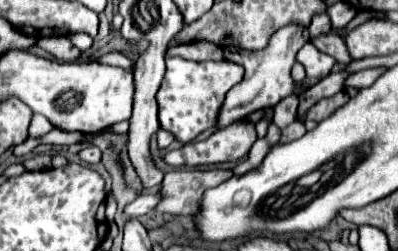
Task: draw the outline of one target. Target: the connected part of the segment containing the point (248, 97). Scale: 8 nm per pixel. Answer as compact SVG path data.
M290 24L288 28L278 30L270 44L262 50L262 52L246 52L240 48L224 48L224 56L228 60L234 60L238 64L242 64L246 68L246 76L244 80L234 86L224 100L222 112L218 112L218 120L216 120L216 128L224 128L230 126L234 120L246 118L252 112L258 112L266 106L276 106L282 98L294 94L294 82L290 78L290 68L296 60L296 52L308 42L308 30Z

